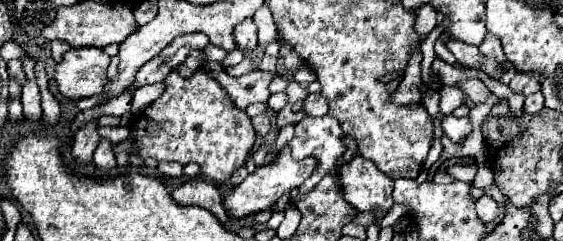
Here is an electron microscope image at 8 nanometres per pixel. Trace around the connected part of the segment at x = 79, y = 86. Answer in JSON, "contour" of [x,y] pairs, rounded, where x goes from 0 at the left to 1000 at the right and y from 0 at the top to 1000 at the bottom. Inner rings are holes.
{"contour":[[[126,199],[98,274],[98,340],[119,415],[176,398],[197,241],[179,199]]]}

